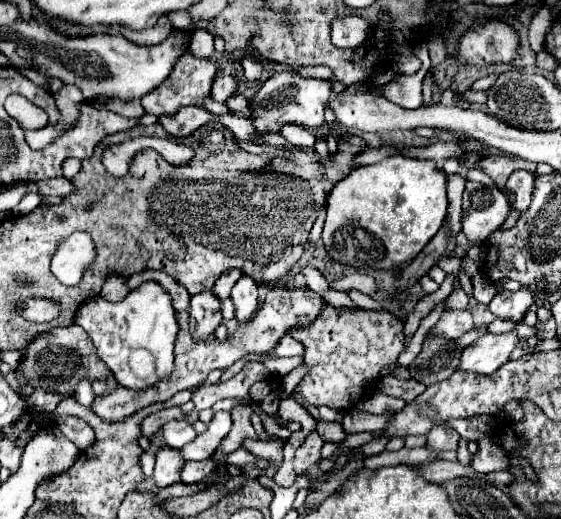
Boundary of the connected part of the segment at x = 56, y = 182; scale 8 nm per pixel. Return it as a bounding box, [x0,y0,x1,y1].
[38,178,72,196]

